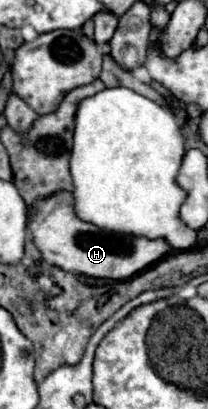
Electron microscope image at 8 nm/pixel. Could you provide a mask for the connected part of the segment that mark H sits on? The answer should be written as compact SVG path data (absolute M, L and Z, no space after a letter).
M56 191L44 199L38 199L28 211L30 211L28 231L42 259L50 265L56 265L76 275L124 281L144 271L144 267L150 267L154 261L162 259L166 253L172 251L168 243L164 243L164 239L150 241L134 235L108 233L92 223L84 223L76 219L76 213L72 211L70 191Z

